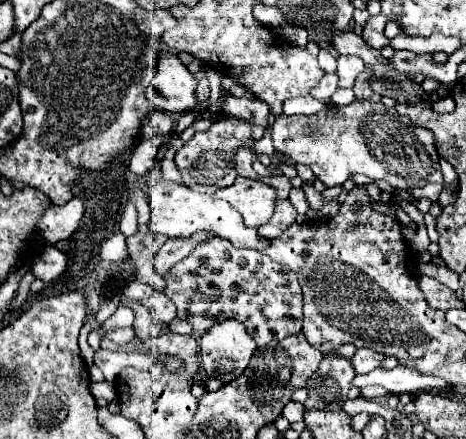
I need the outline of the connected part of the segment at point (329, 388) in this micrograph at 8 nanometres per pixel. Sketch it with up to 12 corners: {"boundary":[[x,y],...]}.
{"boundary":[[325,353],[307,381],[305,409],[341,409],[357,373]]}

